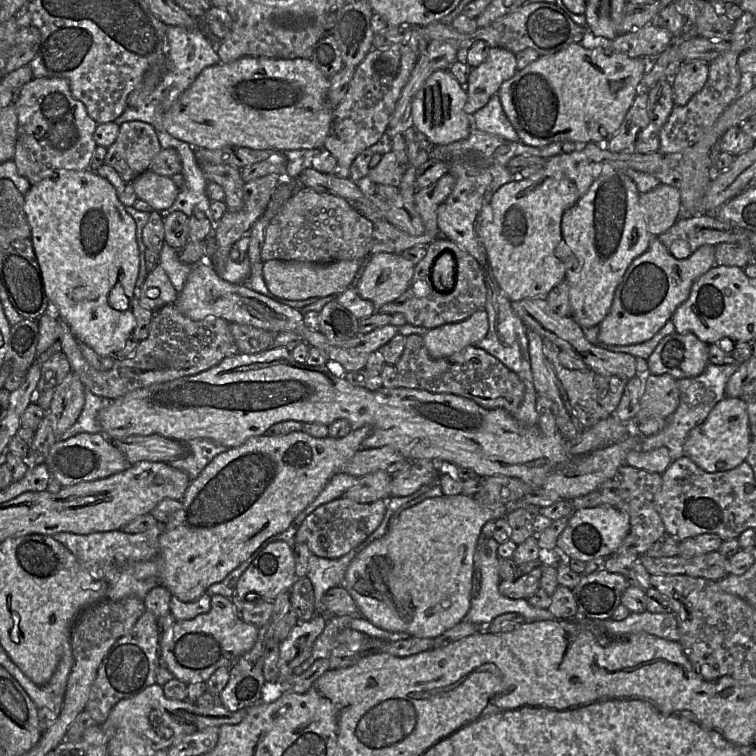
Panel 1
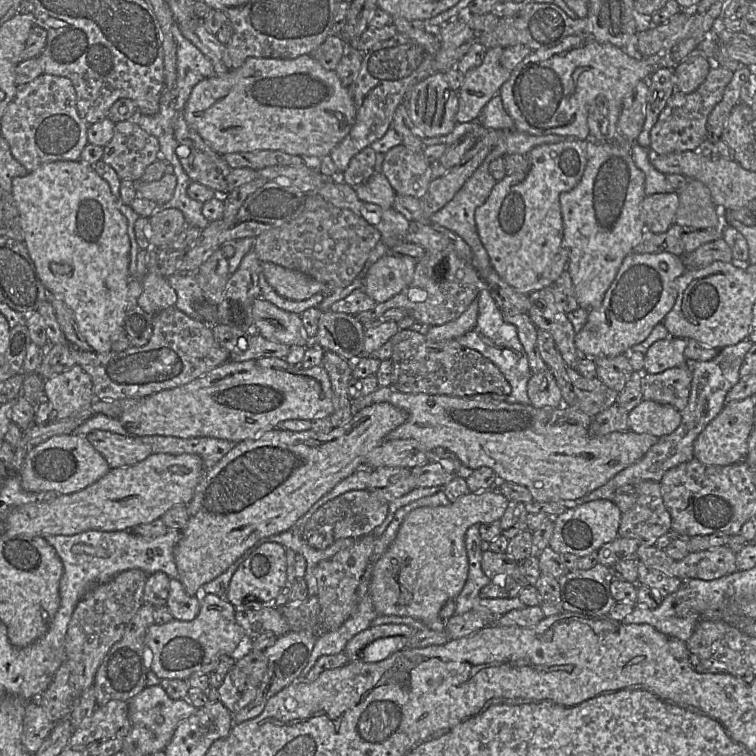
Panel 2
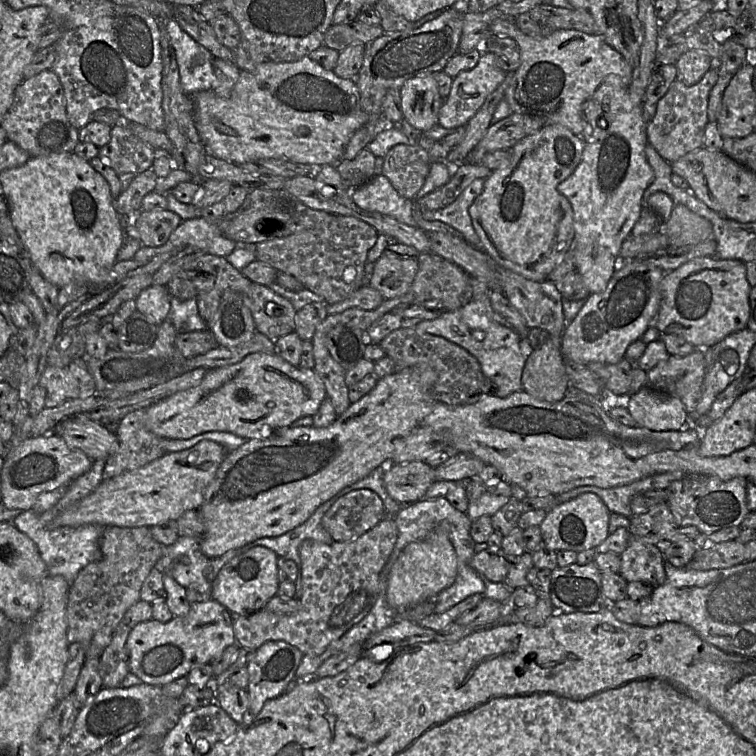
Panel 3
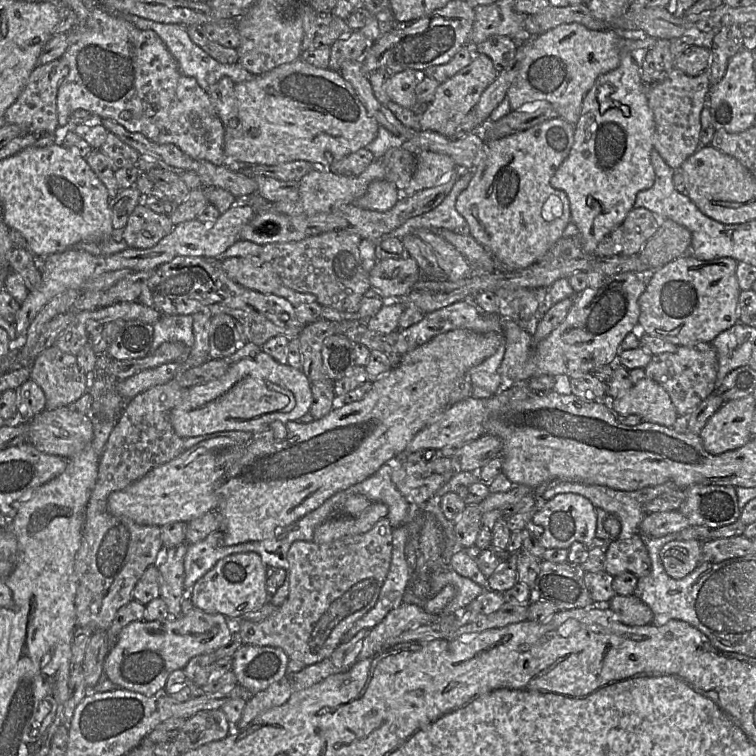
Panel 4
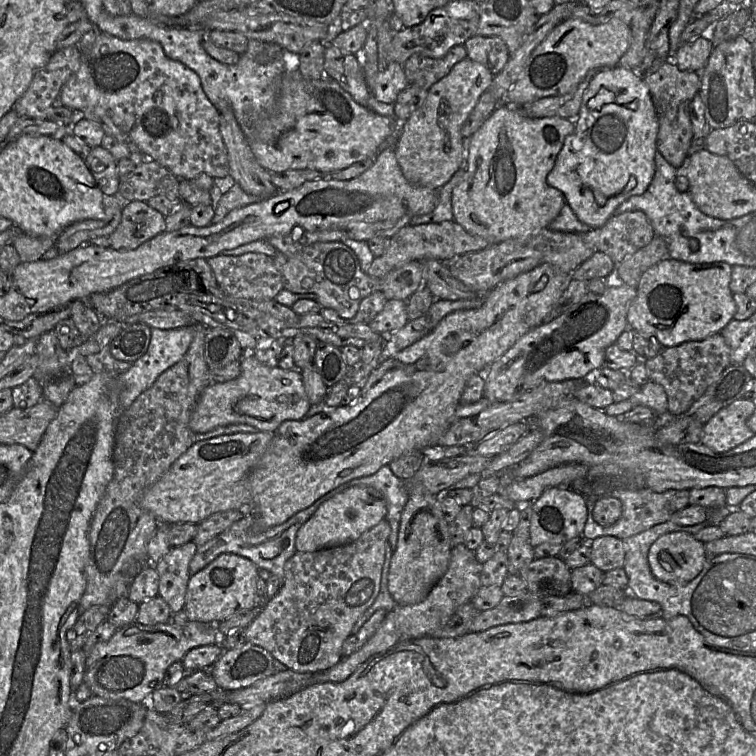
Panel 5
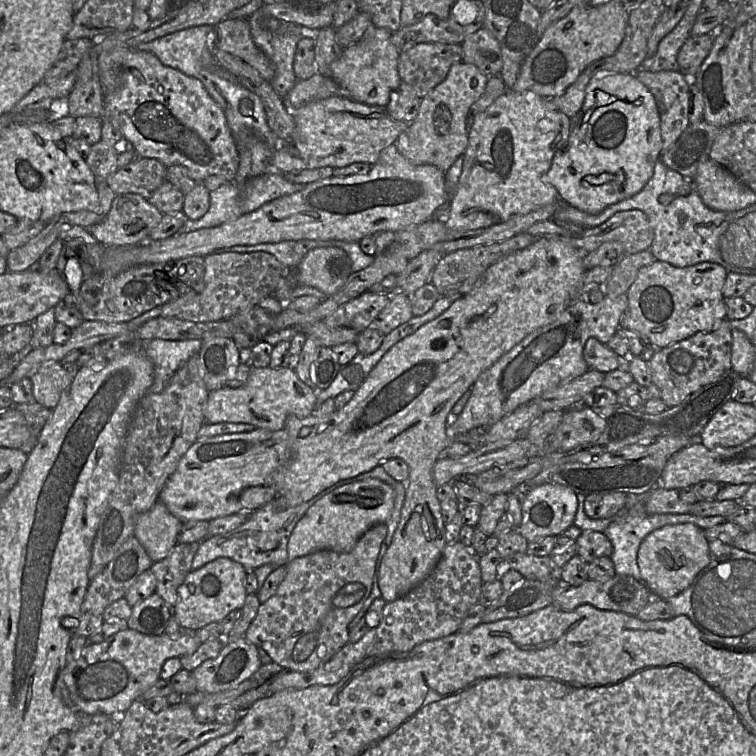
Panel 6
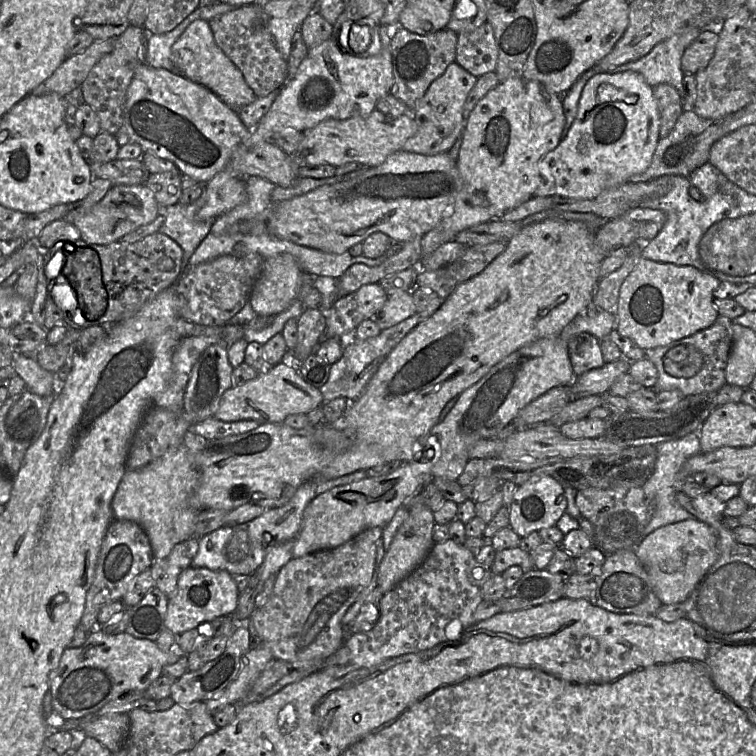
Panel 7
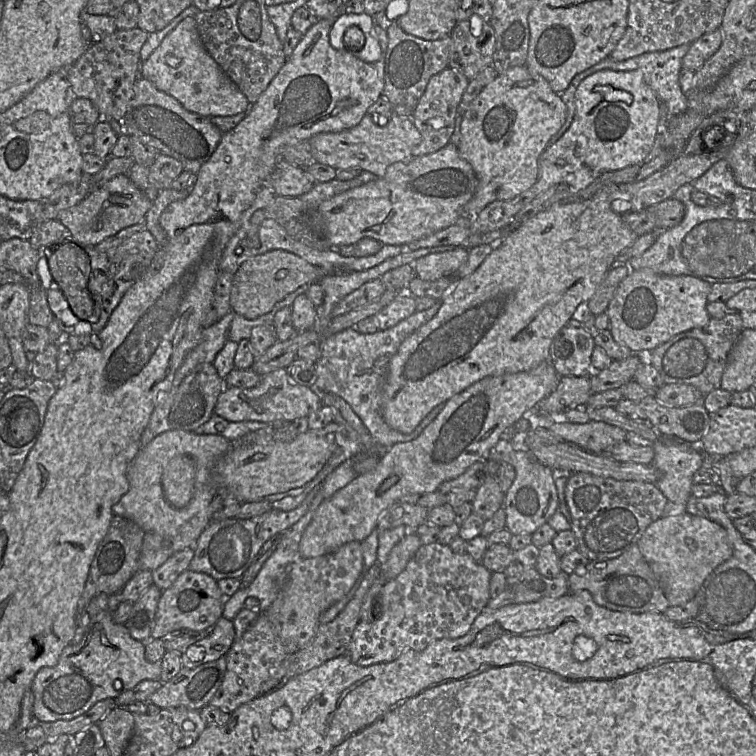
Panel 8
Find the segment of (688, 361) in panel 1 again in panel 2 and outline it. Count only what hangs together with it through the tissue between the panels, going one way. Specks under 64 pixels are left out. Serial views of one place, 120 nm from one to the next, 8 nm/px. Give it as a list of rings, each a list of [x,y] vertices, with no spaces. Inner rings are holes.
[[[666,337],[653,343],[644,356],[644,370],[650,374],[662,373],[687,362],[684,351],[687,339]]]

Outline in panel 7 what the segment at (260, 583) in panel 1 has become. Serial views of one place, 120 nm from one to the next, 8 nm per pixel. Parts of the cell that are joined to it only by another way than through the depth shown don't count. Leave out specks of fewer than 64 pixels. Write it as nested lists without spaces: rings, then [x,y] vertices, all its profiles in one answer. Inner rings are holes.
[[[188,567],[179,575],[176,589],[168,599],[165,628],[178,636],[203,622],[210,622],[224,615],[233,615],[238,605],[238,598],[237,585],[228,571]]]

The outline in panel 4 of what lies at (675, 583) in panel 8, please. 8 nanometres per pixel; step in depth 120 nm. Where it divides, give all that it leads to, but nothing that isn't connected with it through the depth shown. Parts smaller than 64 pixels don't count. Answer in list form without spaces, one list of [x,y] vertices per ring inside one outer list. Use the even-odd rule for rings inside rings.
[[[694,539],[666,543],[659,554],[665,572],[678,580],[694,571],[701,562],[702,543]]]

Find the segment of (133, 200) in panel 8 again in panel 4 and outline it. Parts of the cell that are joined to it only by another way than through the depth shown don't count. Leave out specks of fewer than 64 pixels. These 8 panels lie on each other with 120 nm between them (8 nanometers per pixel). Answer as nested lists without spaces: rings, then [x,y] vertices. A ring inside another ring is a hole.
[[[138,204],[128,218],[123,229],[123,241],[128,247],[147,249],[155,246],[171,233],[174,224],[170,217]]]

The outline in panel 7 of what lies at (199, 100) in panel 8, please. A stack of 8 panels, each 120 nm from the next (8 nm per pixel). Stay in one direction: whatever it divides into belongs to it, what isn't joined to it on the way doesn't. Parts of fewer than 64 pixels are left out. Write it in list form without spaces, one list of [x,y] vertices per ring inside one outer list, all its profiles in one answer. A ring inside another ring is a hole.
[[[194,20],[173,44],[171,56],[175,71],[211,90],[232,109],[247,106],[257,98],[241,71],[217,46],[208,21]]]

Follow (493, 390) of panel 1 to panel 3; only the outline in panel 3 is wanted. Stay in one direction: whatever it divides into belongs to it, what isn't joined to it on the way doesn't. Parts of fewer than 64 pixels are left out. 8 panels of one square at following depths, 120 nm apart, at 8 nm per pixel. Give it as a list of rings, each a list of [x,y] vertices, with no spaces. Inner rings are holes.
[[[399,328],[385,337],[379,345],[385,355],[393,360],[395,372],[418,363],[432,366],[437,373],[437,380],[432,388],[432,397],[436,402],[447,405],[474,404],[483,396],[493,393],[493,384],[483,374],[477,358],[443,337],[419,334],[414,328]]]

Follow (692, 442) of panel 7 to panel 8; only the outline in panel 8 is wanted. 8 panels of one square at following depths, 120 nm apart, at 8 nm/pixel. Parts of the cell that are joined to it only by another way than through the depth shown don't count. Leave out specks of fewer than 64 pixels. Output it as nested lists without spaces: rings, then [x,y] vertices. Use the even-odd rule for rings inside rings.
[[[662,437],[655,441],[652,446],[654,448],[652,464],[661,473],[661,477],[655,485],[667,499],[663,516],[679,515],[687,512],[686,505],[692,495],[693,476],[705,464],[705,454],[698,445],[689,444],[676,438]]]

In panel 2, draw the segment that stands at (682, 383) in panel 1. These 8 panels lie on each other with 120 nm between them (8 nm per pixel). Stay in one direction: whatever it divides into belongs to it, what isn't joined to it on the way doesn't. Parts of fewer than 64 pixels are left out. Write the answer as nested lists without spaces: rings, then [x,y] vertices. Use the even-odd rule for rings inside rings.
[[[746,338],[735,345],[719,350],[718,354],[709,361],[688,362],[692,372],[691,390],[687,406],[681,411],[682,420],[679,427],[671,434],[660,437],[639,461],[619,472],[605,485],[579,499],[564,501],[565,506],[571,508],[596,499],[613,501],[617,488],[624,485],[635,485],[643,480],[660,482],[668,470],[691,461],[694,458],[694,441],[722,410],[727,393],[740,379],[740,367],[753,344],[749,338]]]

